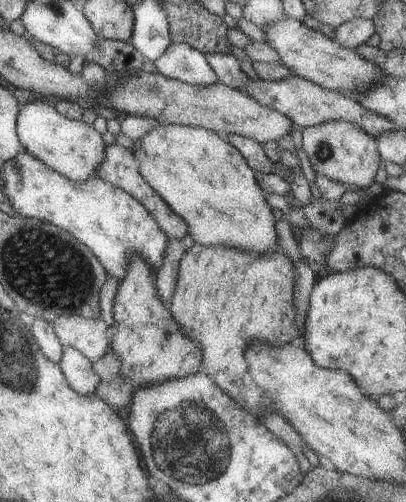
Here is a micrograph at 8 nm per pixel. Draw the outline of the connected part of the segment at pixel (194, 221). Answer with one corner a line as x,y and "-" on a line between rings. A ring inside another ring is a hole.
129,115
120,126
134,140
132,153
141,176
185,220
195,243
231,246
253,254
273,254
280,249
275,216
265,193
285,196
290,191
289,179
276,173
257,174
235,146
203,127
167,125

